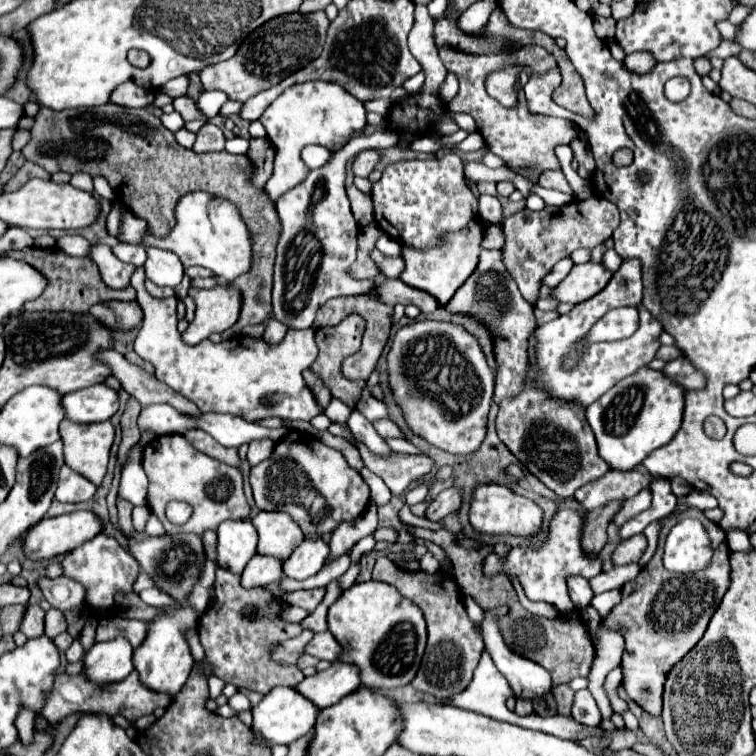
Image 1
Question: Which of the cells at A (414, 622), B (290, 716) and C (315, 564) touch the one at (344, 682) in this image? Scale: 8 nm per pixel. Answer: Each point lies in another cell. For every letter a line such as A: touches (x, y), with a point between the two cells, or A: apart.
A: touches (353, 664)
B: touches (307, 698)
C: apart

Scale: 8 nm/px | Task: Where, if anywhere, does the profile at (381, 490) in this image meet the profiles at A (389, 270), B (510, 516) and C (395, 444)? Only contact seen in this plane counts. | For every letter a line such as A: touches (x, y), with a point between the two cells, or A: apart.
A: apart
B: apart
C: apart

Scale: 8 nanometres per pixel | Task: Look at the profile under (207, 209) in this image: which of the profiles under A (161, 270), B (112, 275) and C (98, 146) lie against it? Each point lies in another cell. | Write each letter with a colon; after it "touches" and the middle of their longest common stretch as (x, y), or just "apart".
A: touches (165, 250)
B: touches (122, 260)
C: touches (223, 198)

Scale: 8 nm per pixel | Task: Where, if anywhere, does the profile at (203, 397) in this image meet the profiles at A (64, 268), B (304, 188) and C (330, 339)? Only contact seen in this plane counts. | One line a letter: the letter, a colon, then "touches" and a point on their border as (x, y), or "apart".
A: touches (135, 291)
B: touches (300, 329)
C: touches (316, 348)

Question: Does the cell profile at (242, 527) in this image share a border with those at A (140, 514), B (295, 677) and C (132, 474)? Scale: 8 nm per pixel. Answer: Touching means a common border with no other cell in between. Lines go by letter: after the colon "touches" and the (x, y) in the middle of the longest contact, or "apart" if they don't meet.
A: apart
B: touches (228, 569)
C: apart

